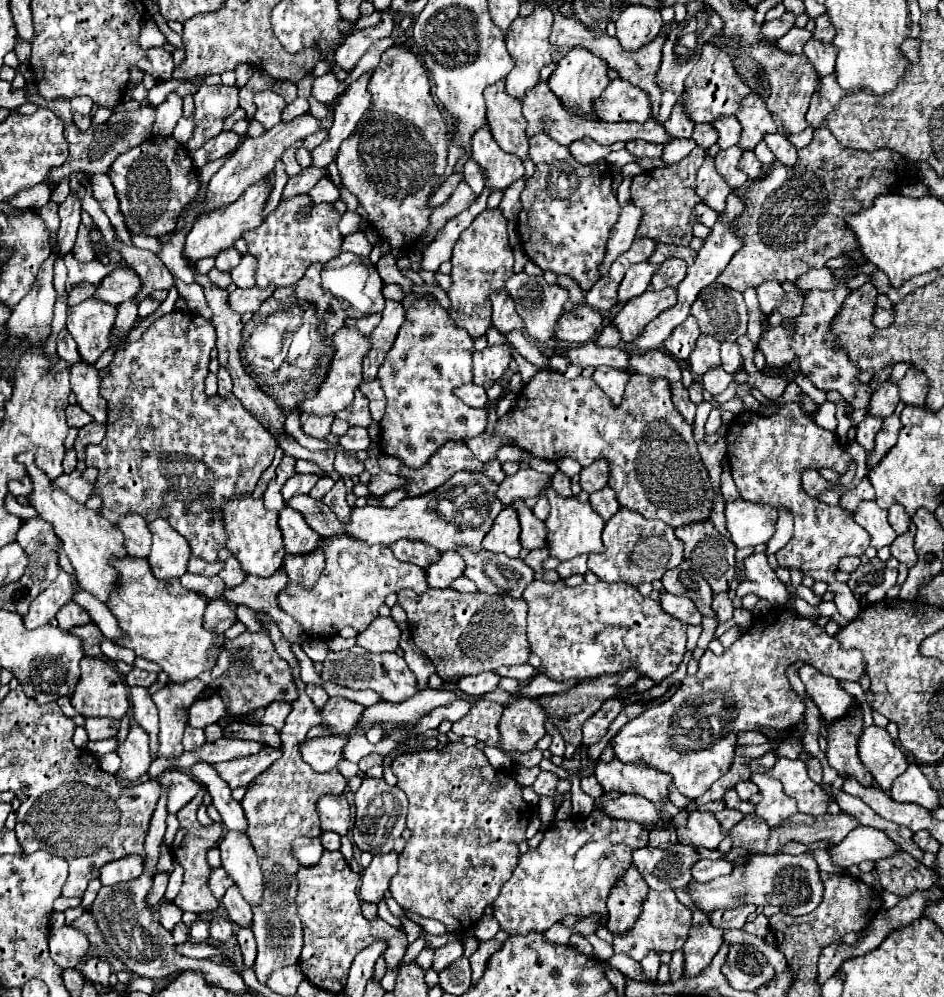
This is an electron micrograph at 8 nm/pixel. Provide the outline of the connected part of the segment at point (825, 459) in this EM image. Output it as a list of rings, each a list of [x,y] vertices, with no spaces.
[[[785,403],[771,417],[743,411],[737,415],[727,433],[727,457],[731,465],[731,475],[743,499],[753,503],[767,503],[773,507],[787,507],[795,517],[795,533],[791,541],[775,553],[781,567],[801,569],[803,575],[815,581],[829,583],[829,591],[835,593],[835,605],[839,613],[853,621],[859,615],[859,601],[853,597],[847,583],[835,579],[837,563],[845,555],[863,555],[869,547],[869,535],[859,527],[847,513],[839,507],[831,507],[810,497],[801,489],[803,469],[833,469],[837,473],[847,473],[851,455],[839,445],[837,435],[821,429],[813,419],[801,411],[797,403]]]

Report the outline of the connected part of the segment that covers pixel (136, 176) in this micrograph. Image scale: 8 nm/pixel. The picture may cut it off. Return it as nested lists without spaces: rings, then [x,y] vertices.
[[[149,139],[147,143],[119,155],[111,165],[109,177],[115,185],[127,231],[133,235],[143,233],[159,237],[175,231],[179,211],[183,211],[199,189],[199,177],[197,171],[193,171],[193,161],[187,149],[175,139]]]

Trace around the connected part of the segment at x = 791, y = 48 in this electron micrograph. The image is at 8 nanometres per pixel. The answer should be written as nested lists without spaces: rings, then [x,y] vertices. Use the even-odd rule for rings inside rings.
[[[793,27],[791,31],[787,31],[779,41],[777,47],[785,53],[803,53],[803,45],[811,39],[811,33],[807,29],[797,29]]]

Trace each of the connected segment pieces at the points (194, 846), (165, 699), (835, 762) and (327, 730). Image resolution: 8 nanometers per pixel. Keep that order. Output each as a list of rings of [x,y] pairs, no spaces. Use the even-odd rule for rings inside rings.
[[[205,787],[199,791],[199,795],[195,795],[195,799],[191,799],[191,803],[187,803],[179,813],[177,813],[177,819],[179,819],[179,829],[175,833],[175,839],[171,843],[171,851],[173,851],[173,859],[185,869],[185,875],[183,875],[183,885],[181,885],[181,893],[177,895],[175,903],[179,909],[183,911],[195,911],[199,915],[203,913],[213,913],[221,907],[221,901],[217,901],[207,885],[209,881],[209,873],[211,873],[211,867],[207,863],[207,851],[217,847],[219,845],[219,839],[223,839],[225,835],[225,829],[221,823],[213,823],[208,826],[203,826],[199,821],[195,821],[195,813],[197,813],[197,807],[201,805],[201,799],[205,795]]]
[[[191,679],[187,683],[169,681],[161,691],[153,693],[159,709],[159,757],[179,757],[183,753],[183,729],[187,723],[187,707],[195,703],[197,695],[205,689],[205,683]]]
[[[857,707],[845,719],[827,725],[827,761],[829,765],[843,777],[853,777],[863,787],[873,787],[875,781],[871,773],[863,767],[859,753],[857,753],[857,739],[863,733],[863,711]]]
[[[331,697],[327,701],[327,707],[319,709],[323,723],[313,727],[309,731],[309,737],[343,737],[349,739],[351,731],[355,729],[355,725],[359,723],[361,713],[365,711],[363,705],[355,703],[355,701],[347,701],[343,697]]]

